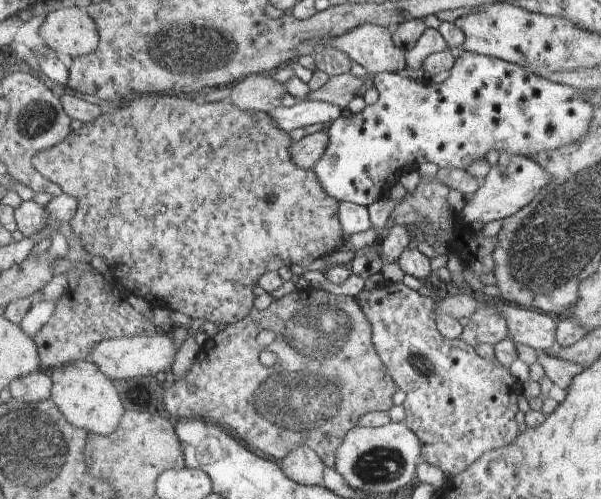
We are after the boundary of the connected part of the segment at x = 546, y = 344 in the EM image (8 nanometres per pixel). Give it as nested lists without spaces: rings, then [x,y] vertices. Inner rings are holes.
[[[506,303],[498,311],[508,319],[510,337],[515,343],[522,343],[542,353],[555,349],[558,342],[558,325],[550,315],[538,309],[527,309]]]

